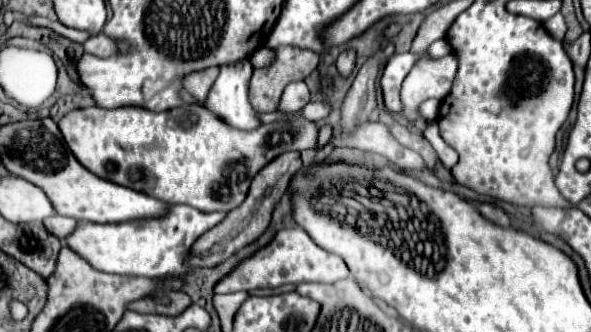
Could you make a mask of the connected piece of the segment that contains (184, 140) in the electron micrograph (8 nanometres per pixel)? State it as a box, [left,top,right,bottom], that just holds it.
[58,81,318,211]

